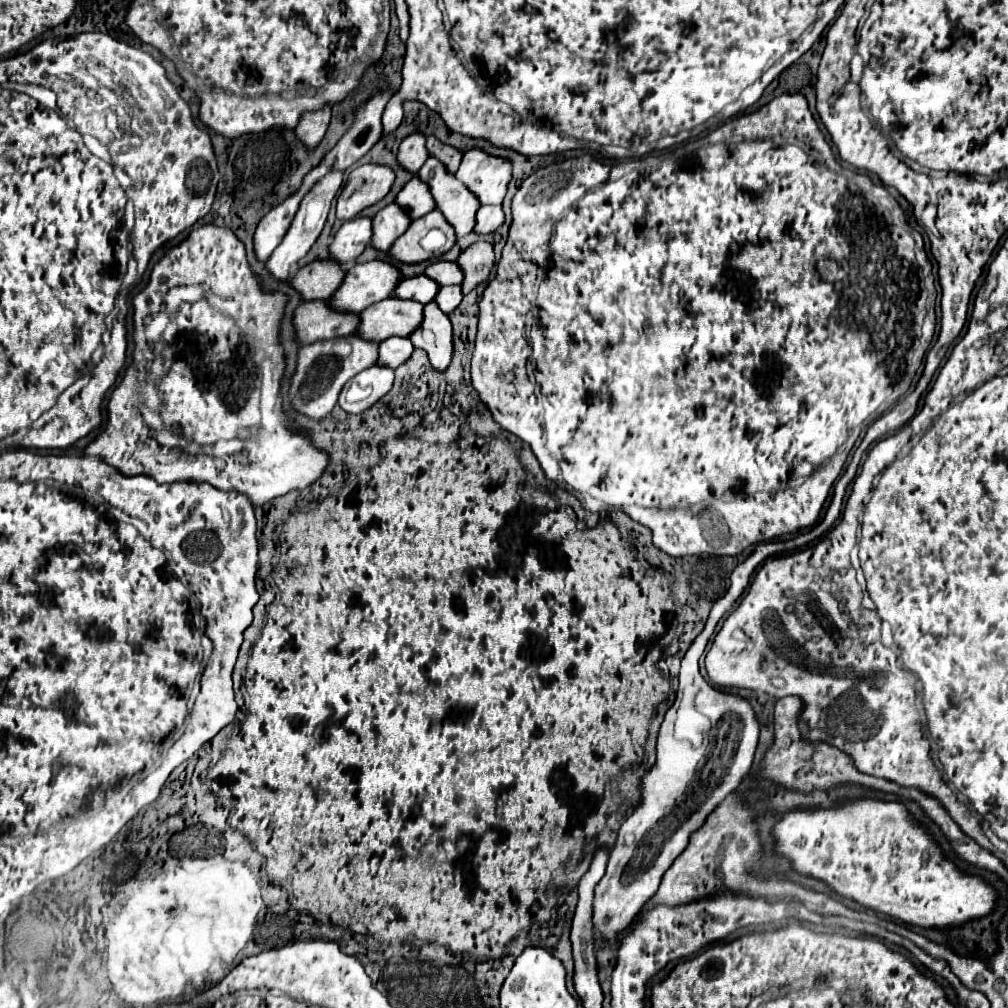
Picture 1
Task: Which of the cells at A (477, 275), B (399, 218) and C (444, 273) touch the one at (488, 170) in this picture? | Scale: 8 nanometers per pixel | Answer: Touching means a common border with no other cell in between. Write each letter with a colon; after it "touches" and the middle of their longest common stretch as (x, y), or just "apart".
A: apart
B: apart
C: apart

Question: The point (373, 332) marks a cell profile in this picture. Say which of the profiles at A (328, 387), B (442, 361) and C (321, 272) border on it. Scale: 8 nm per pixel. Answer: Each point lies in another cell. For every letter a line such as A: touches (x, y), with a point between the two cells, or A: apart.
A: touches (367, 338)
B: touches (421, 322)
C: apart

